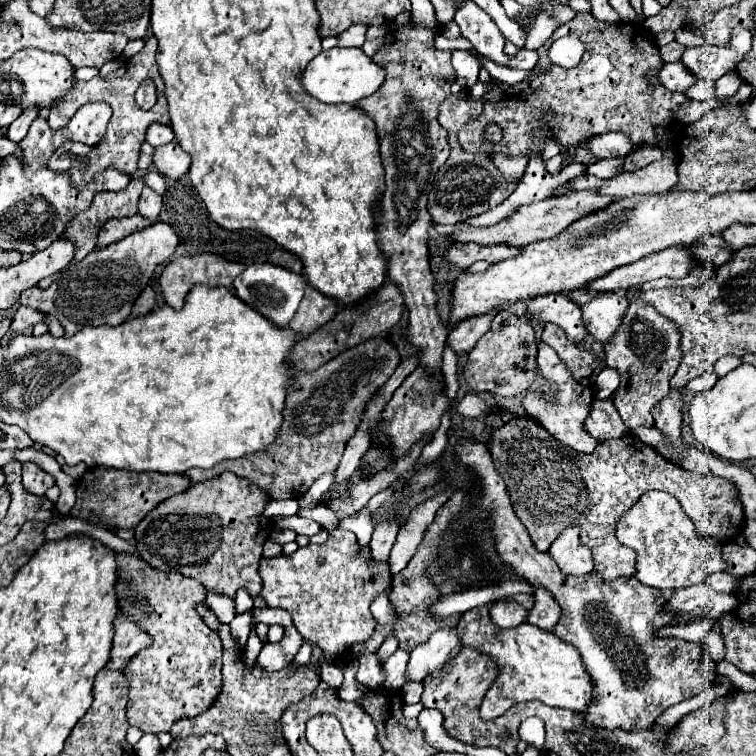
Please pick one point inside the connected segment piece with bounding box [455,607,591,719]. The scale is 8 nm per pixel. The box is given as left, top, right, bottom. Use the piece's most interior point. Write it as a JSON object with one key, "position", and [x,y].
{"position":[534,665]}

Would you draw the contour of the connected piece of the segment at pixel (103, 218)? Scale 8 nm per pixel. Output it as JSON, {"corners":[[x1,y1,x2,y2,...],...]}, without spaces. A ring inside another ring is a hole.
{"corners":[[133,177,127,189,121,191,103,191,93,197,91,207,85,213,79,213,65,229,65,237,75,243,73,262,77,263,95,249,97,233,109,219,131,217,137,213,137,201,143,189,143,181]]}

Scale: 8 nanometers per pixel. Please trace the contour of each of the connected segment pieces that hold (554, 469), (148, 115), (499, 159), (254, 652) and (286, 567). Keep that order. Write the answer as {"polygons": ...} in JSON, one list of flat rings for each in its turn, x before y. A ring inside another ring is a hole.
{"polygons":[[[503,413,505,425,491,431,487,447,497,473,507,483,513,509,539,552,548,552,563,527,579,525,583,545,593,551,595,573,591,575,603,581,631,577,635,573,635,551,617,541,615,525,625,509,651,489,675,495,701,537,731,543,743,533,743,505,737,487,727,479,715,475,701,477,699,473,685,471,631,433,627,437,599,441,593,453,575,453,575,449,567,449,567,445,555,441,533,417,521,415,511,421,513,417,515,413]],[[149,37,145,41,145,47,133,55,123,67,119,67,115,73,107,75,107,77,93,77,91,81,75,81,75,85,69,89,69,93,63,97,63,101,59,105,55,105,55,109,49,111,49,125,51,129,59,131,65,129,69,119,75,114,77,109,85,103,95,103,95,101,105,101,111,103,113,109,113,117,107,125,107,133,105,137,97,143,97,145,87,146,82,143,73,143,73,141,65,141,49,159,49,169,51,171,69,170,69,176,73,185,78,189,83,189,97,173,107,171,107,169,119,169,121,173,133,175,135,173,135,165,137,165,137,157,139,157,139,145,145,141,145,129,149,127,149,123,169,123,169,115,167,115,167,99,163,95,163,81,159,77,157,71,157,63,155,63,155,51,157,51,157,39],[153,79,155,87,157,87,157,103,153,109,143,111,137,103,135,103,135,91,137,87,147,81],[69,151,73,155,78,155,79,159,89,159,87,161,87,171,80,171,79,159,61,159,61,154]],[[493,153,491,155,497,169,507,177,507,181,519,181,525,173,525,167,527,167,527,157,519,155,519,157,507,157,503,153]],[[253,625,253,633,251,633,251,637,249,637,247,645,245,645,245,651,243,651,243,655,245,655,245,667,247,667,249,671,255,667,255,659,257,659,261,647,263,647,263,643,261,643,259,637,255,635,255,625]],[[333,529,329,531,329,537,321,545,307,545,299,547,293,555,285,557,273,557,273,559,261,559,259,573,263,579,263,591,261,597,267,601,269,607,283,607,289,611,295,629,301,633,301,637,313,645,317,645,331,661,341,661,351,655,353,645,365,643,373,631,375,631,375,619,369,611,373,599,381,593,391,593,391,569,387,561,377,561,371,555,371,547,361,547,357,543,355,533]]]}

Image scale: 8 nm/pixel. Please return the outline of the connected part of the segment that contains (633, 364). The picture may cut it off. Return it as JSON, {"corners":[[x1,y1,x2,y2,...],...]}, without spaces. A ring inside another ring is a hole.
{"corners":[[631,287,625,295,629,301,627,313,623,315,623,321,615,331,615,337,611,337,607,345,603,345,605,365,617,369,621,375,621,383,619,389,615,391,613,401,625,425,629,429,641,425,653,427,655,419,651,417,651,409,671,391,669,379,673,377,681,361,681,349,679,349,681,335,679,327,673,321,659,315,655,307,643,303,637,287]]}

